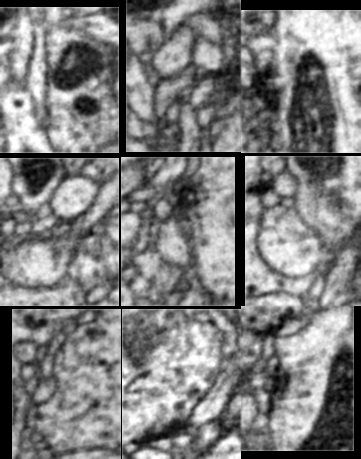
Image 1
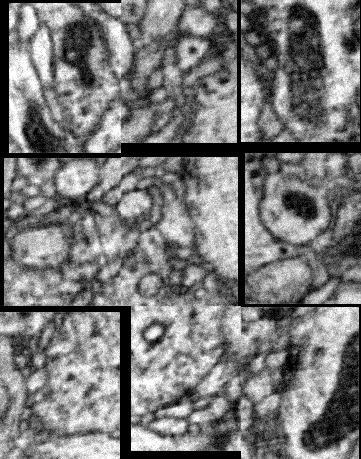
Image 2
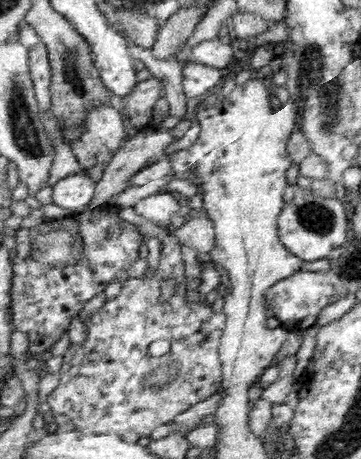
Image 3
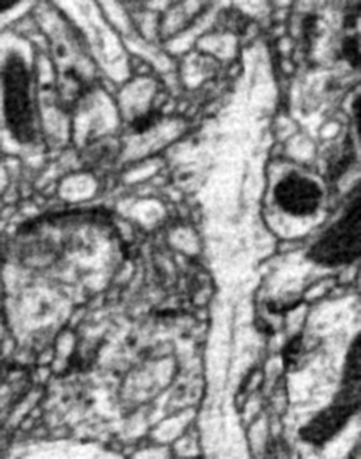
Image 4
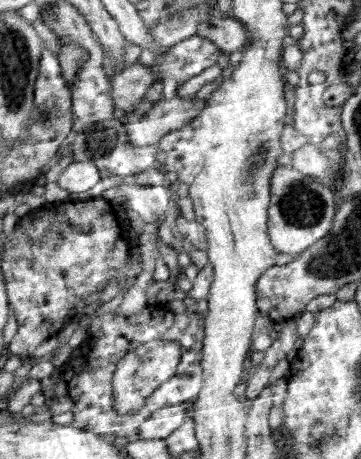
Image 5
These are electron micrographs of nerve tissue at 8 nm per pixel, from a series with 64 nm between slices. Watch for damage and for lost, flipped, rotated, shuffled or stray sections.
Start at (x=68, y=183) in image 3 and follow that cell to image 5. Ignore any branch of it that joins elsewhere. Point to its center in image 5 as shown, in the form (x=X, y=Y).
(x=80, y=177)

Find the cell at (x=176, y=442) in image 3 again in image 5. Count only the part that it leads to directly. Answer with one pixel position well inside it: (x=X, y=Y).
(x=153, y=456)

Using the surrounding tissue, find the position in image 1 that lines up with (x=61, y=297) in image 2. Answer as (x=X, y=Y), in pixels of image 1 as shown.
(x=66, y=315)

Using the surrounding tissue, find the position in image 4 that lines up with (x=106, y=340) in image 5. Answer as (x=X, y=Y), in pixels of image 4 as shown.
(x=107, y=351)

